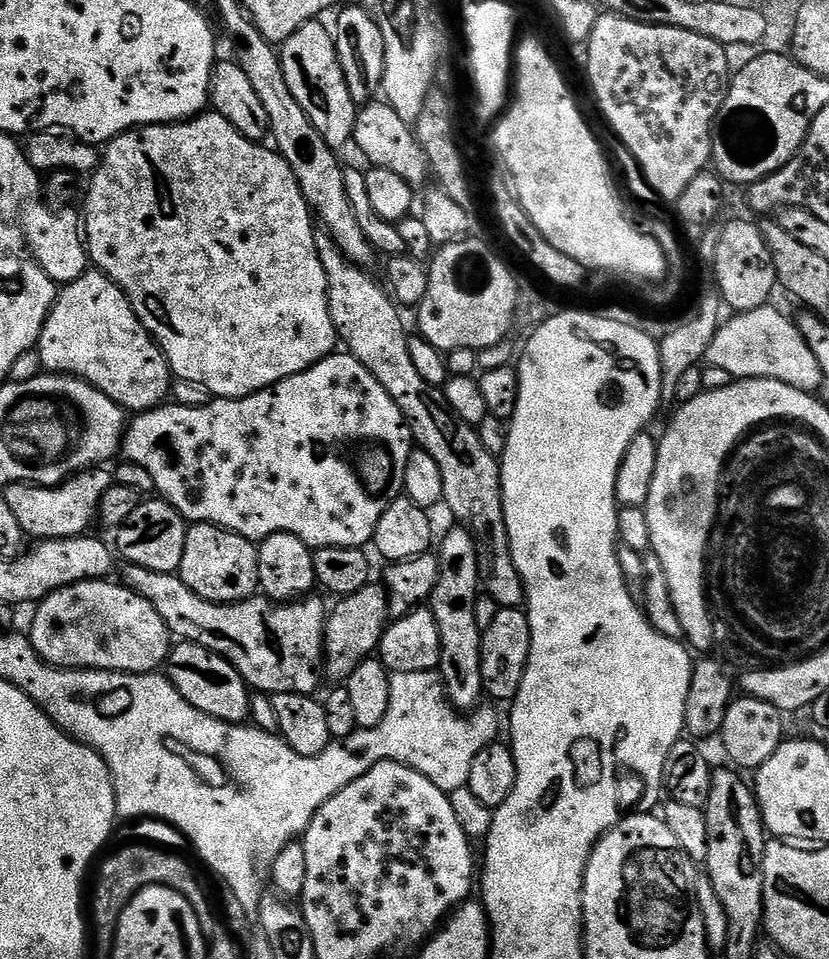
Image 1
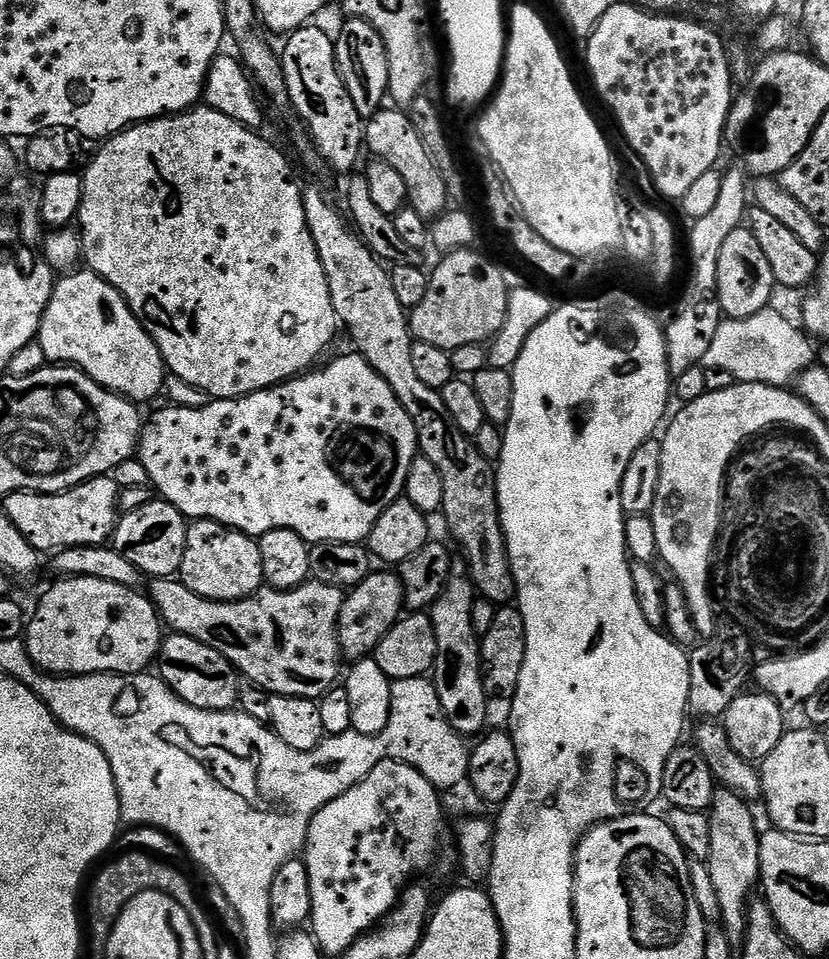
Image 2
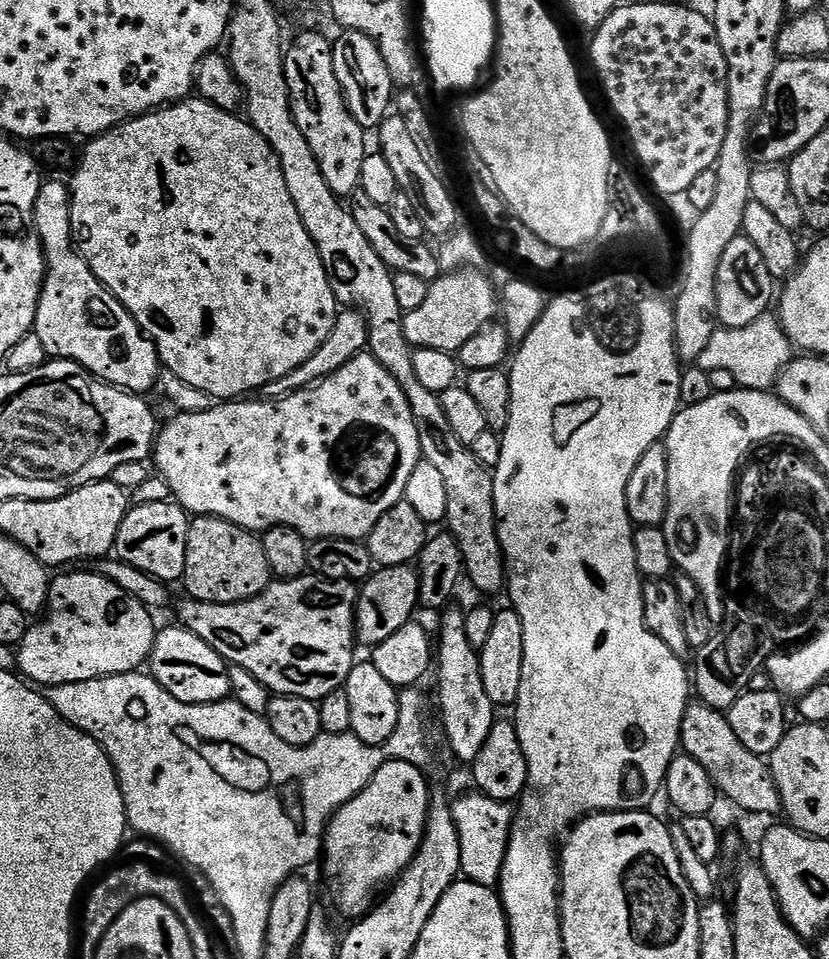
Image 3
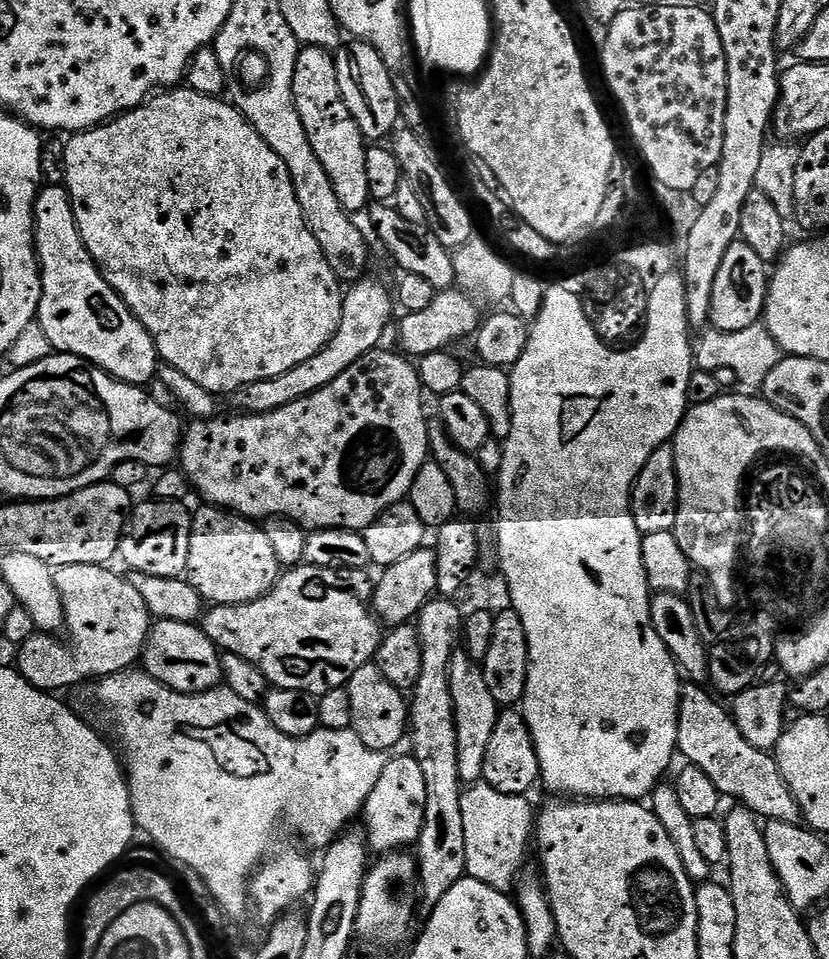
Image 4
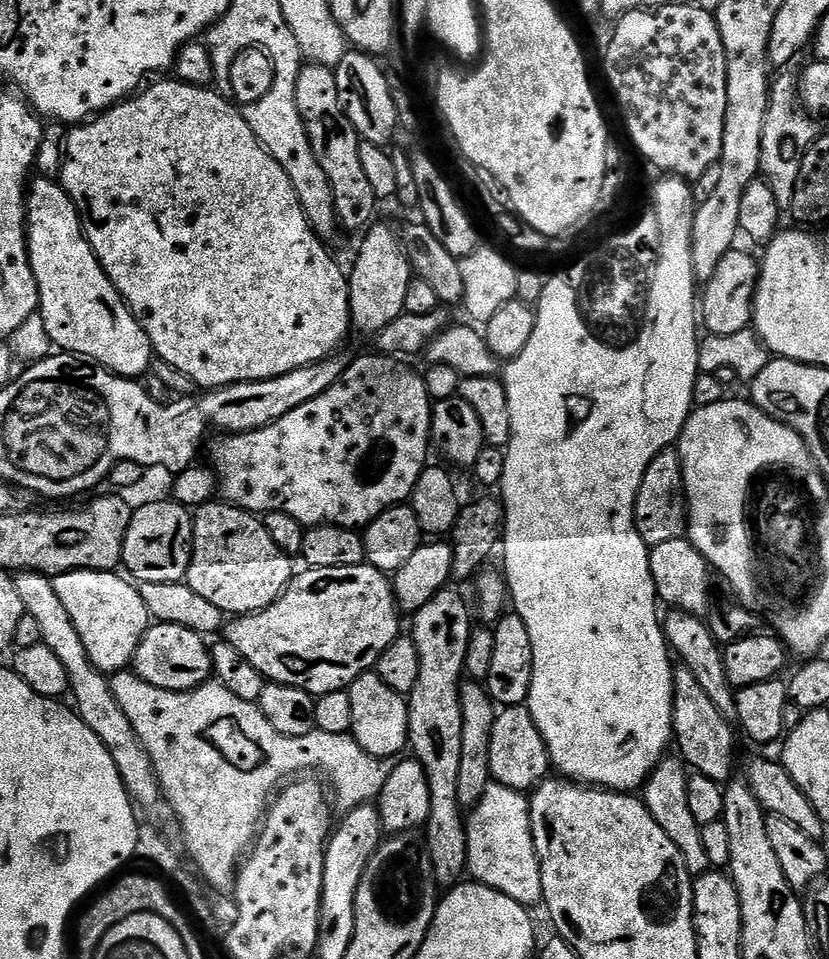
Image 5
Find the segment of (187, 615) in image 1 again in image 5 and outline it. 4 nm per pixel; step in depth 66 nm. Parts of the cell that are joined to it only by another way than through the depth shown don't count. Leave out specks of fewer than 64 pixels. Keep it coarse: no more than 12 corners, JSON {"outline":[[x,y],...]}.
{"outline":[[367,562],[297,571],[226,642],[265,681],[342,692],[400,639]]}

